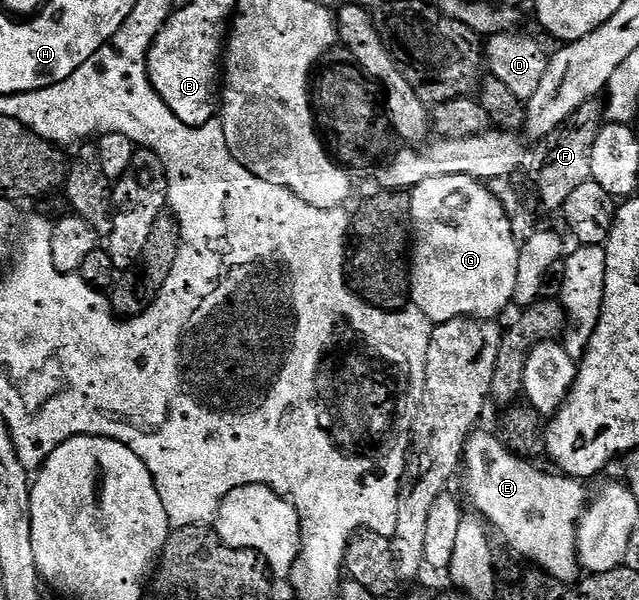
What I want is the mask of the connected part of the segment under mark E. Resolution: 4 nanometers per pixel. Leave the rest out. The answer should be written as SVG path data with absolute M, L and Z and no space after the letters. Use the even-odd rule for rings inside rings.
M482 429L471 434L464 455L466 492L479 510L475 511L502 533L520 557L531 558L547 579L573 583L580 574L576 523L588 505L583 483L561 472L545 474L530 460L510 451L494 432Z

